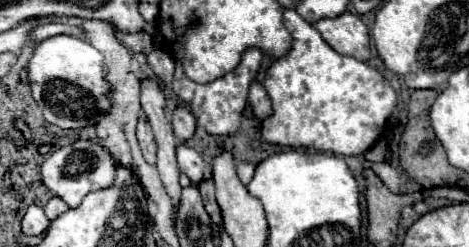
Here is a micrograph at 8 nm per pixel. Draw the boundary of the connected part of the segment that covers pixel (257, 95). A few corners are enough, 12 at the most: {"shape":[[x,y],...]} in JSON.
{"shape":[[257,81],[249,87],[249,105],[257,119],[271,115],[271,99]]}

